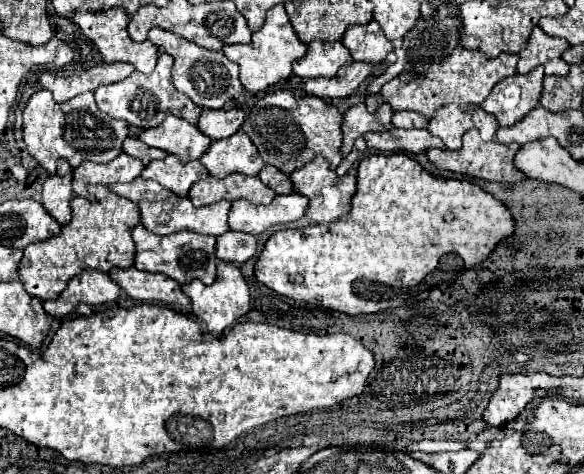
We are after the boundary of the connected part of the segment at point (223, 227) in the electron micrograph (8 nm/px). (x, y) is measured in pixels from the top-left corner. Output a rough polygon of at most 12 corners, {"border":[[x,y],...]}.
{"border":[[158,182],[112,184],[136,202],[142,226],[220,236],[230,230],[230,202],[196,208]]}

